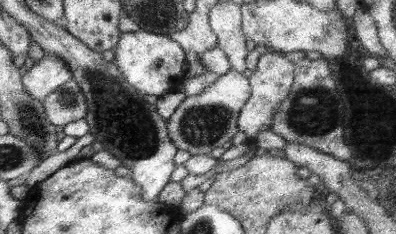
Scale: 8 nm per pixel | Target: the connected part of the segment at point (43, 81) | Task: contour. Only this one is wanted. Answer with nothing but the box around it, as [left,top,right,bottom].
[23,50,73,103]

